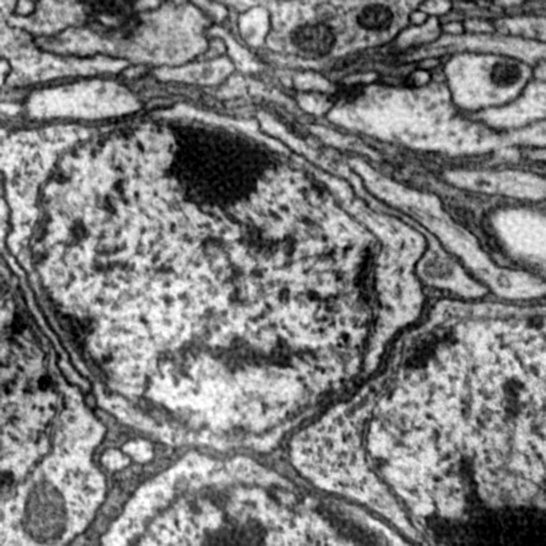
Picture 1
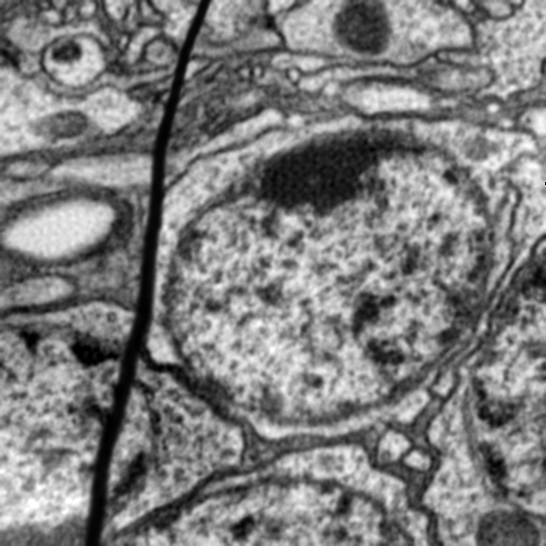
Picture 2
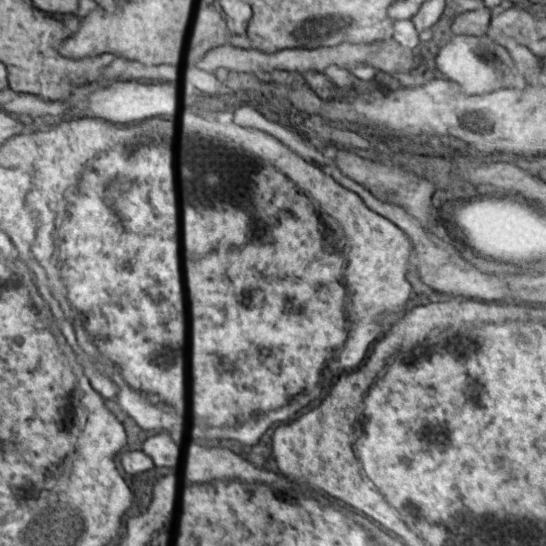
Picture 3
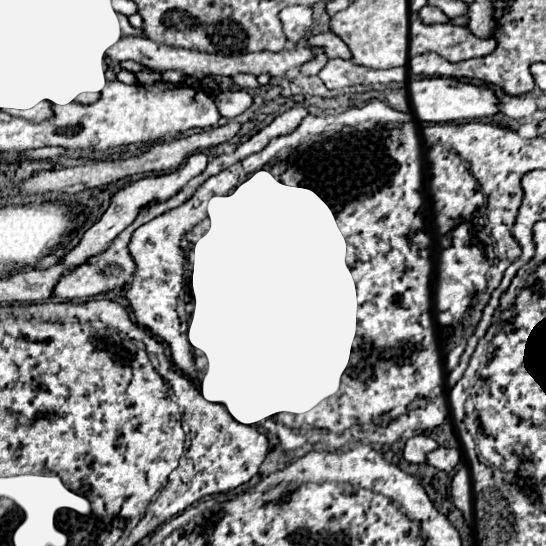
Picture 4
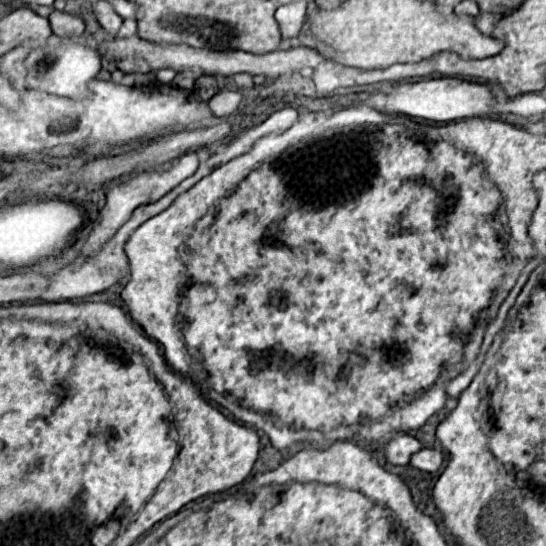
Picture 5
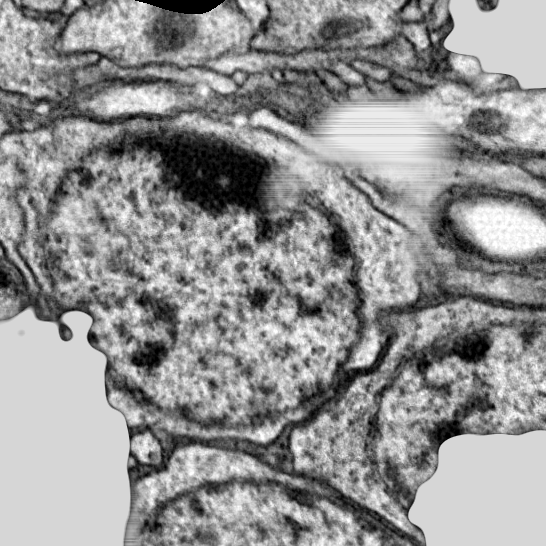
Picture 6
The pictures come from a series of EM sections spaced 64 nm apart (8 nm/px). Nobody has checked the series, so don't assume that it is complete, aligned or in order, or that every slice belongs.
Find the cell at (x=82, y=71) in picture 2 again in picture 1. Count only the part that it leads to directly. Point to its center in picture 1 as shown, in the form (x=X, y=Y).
(x=477, y=81)

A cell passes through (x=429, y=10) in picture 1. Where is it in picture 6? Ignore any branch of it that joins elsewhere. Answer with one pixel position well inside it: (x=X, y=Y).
(x=410, y=13)

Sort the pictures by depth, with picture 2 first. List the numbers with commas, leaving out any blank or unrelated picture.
2, 6, 3, 5, 4, 1

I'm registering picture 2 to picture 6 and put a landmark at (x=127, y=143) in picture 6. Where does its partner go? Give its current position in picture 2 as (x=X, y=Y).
(x=409, y=141)

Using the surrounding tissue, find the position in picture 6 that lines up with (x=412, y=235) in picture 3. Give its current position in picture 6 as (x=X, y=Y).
(x=420, y=236)

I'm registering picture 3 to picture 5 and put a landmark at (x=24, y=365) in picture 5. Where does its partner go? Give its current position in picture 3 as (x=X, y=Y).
(x=514, y=364)

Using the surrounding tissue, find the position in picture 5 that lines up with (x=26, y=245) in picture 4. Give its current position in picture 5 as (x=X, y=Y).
(x=23, y=245)

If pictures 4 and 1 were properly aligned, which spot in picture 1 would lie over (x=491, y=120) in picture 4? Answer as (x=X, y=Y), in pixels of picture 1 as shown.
(x=40, y=119)

